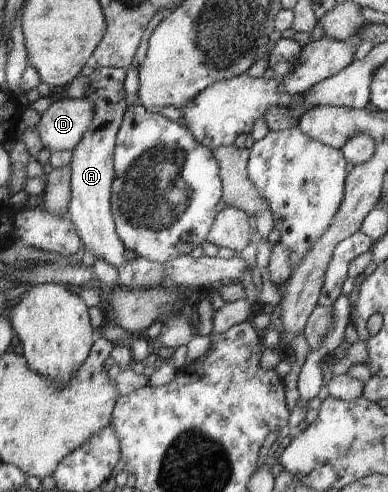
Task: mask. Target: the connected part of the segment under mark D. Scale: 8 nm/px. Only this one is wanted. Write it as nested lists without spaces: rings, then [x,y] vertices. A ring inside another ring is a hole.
[[[87,98],[54,102],[36,126],[43,147],[51,153],[73,151],[93,123],[94,115],[94,104]]]

